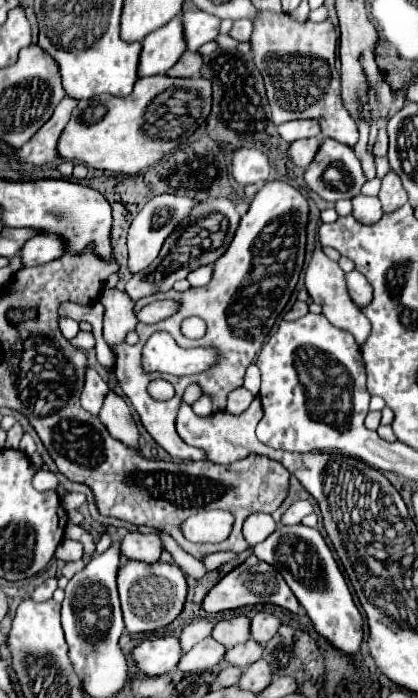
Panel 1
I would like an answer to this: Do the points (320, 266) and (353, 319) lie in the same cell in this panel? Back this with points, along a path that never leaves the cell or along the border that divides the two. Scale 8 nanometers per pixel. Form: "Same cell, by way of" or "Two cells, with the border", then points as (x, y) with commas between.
Same cell, by way of (329, 295)

